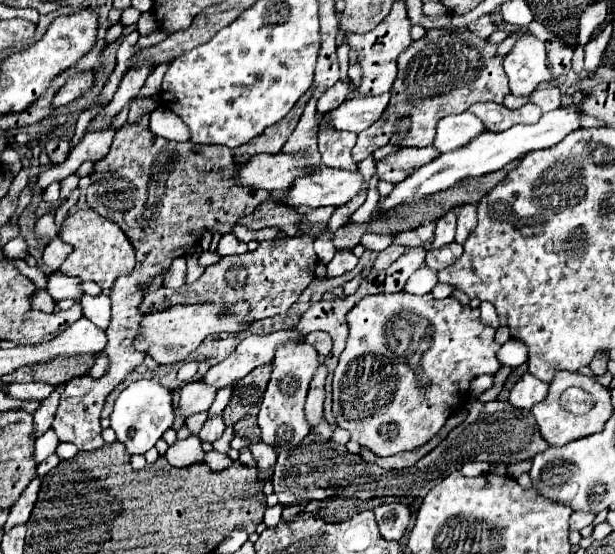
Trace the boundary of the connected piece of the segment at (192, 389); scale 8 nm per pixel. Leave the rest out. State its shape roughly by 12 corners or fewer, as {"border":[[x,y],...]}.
{"border":[[203,382],[181,388],[177,412],[183,418],[207,412],[217,388]]}

